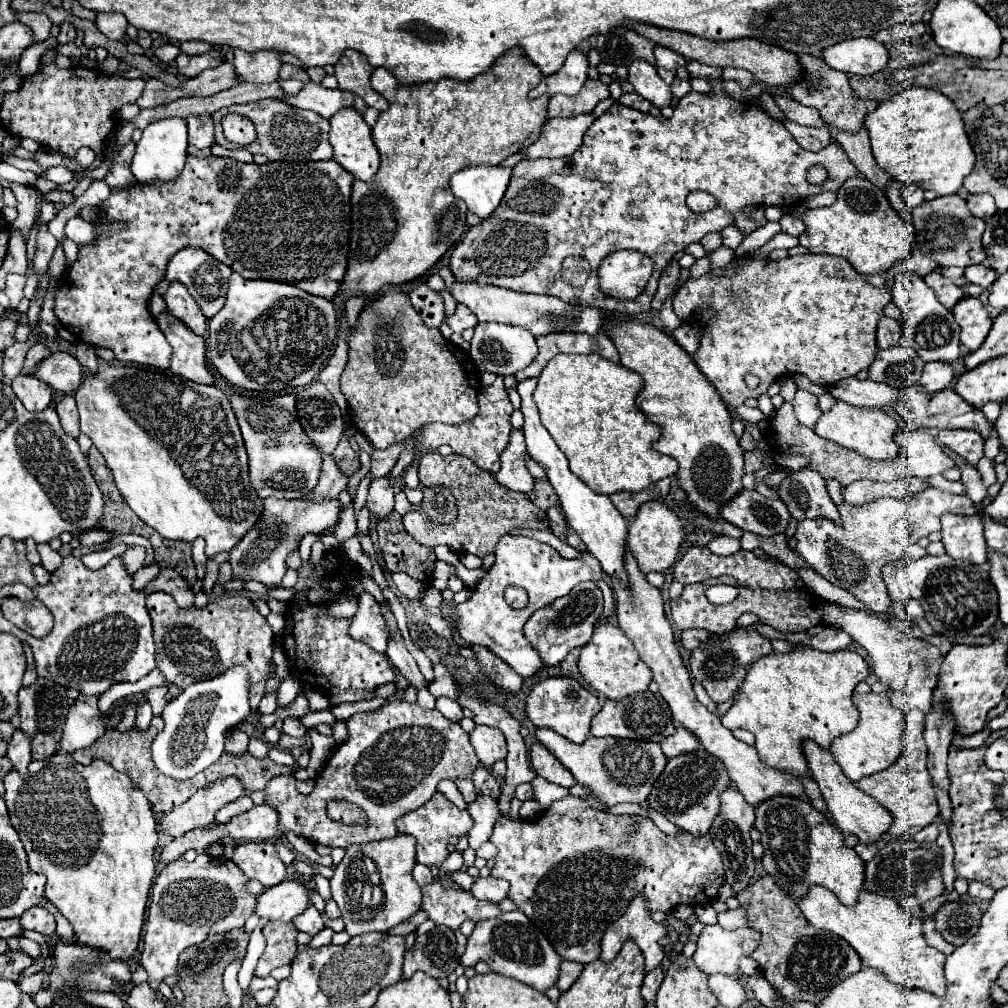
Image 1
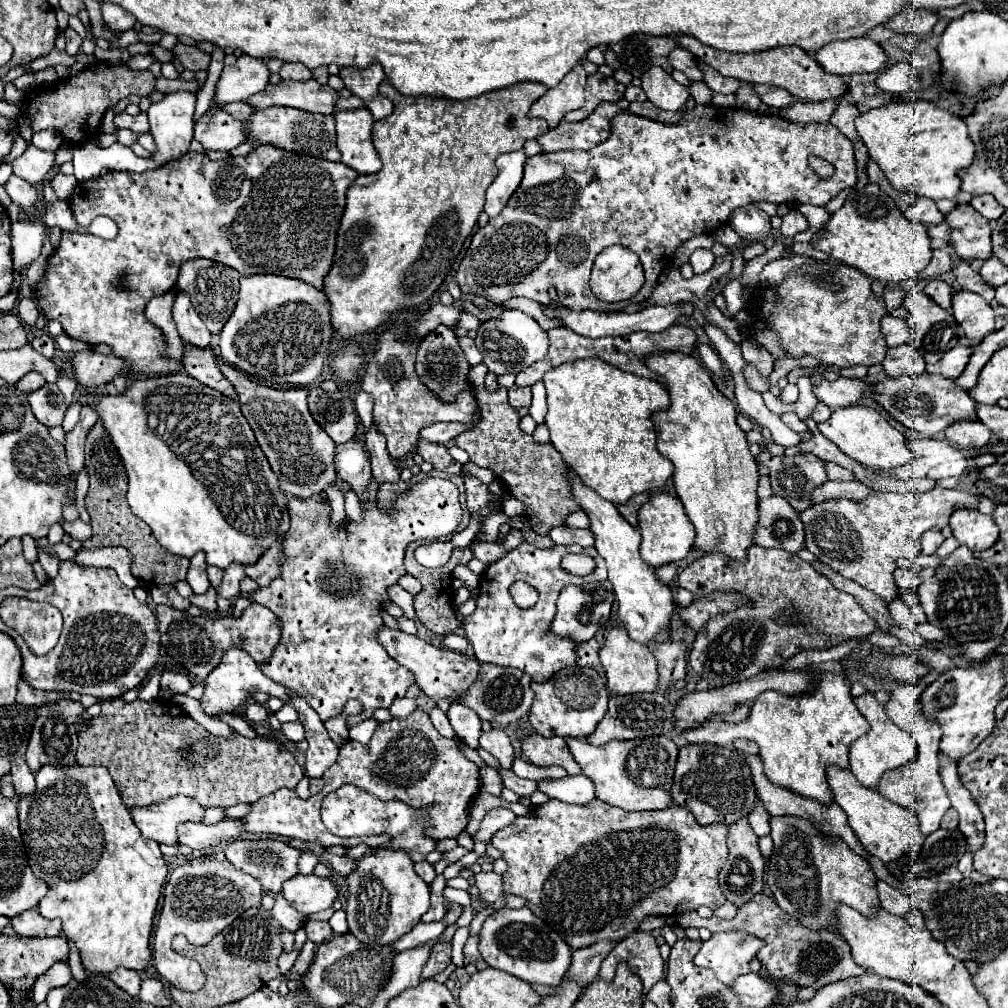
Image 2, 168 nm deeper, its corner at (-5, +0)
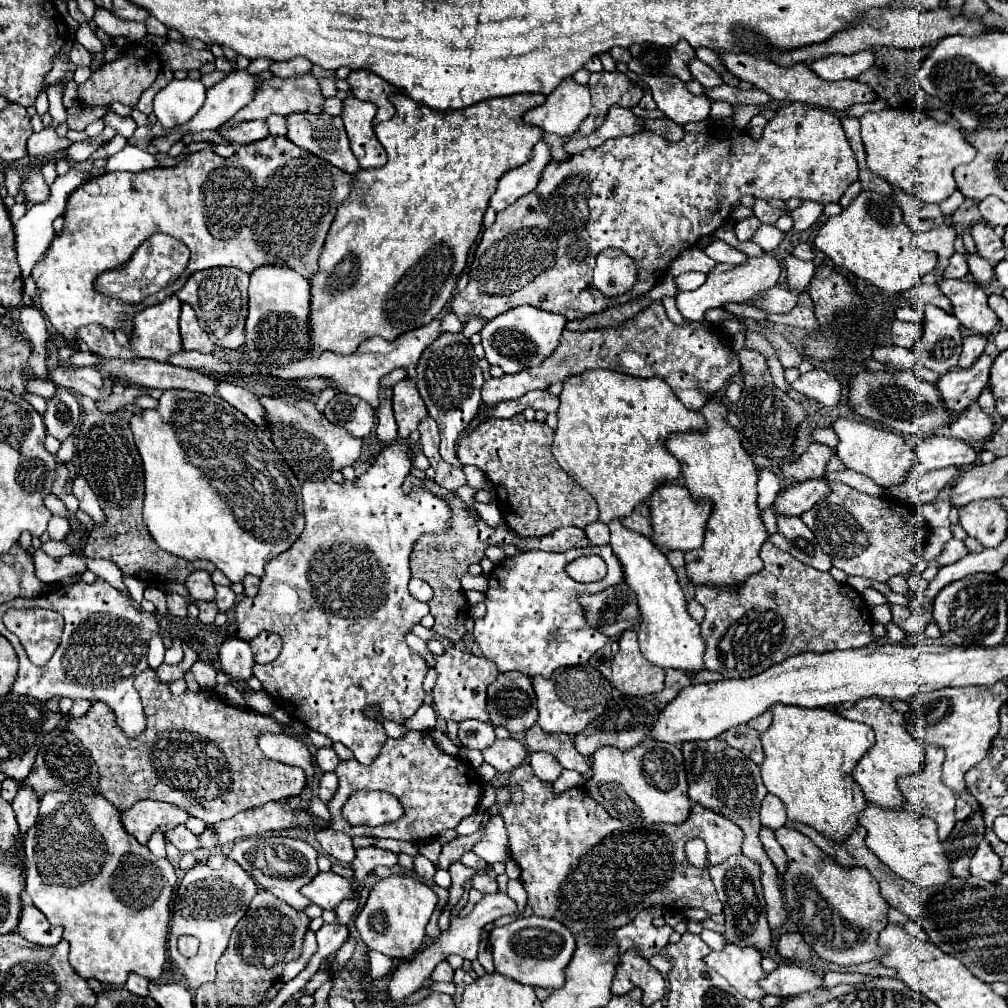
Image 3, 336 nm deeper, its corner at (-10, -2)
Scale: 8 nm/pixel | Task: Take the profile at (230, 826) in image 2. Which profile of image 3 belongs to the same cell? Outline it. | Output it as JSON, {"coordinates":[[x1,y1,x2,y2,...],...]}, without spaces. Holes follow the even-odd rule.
{"coordinates":[[185,825,165,831,165,839,169,839,181,853,193,853,193,851,201,849,201,839,197,835,193,835]]}

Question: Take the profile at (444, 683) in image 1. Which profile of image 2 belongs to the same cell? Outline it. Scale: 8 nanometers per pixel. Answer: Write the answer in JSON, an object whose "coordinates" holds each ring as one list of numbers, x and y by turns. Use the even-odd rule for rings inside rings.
{"coordinates":[[482,665,480,677,472,685,472,689,464,693,464,701,460,703,464,703,466,707,472,707,472,711,476,711,482,721,498,723,498,727,508,727,530,713,530,705,534,701,534,691,530,689,530,681,532,679,526,673,520,673,518,669]]}

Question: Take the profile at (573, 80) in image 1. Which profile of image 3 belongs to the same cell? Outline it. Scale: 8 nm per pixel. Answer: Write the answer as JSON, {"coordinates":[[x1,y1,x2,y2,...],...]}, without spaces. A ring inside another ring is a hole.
{"coordinates":[[565,79,543,105,527,111,523,119,525,123,541,127,545,133,569,137,589,115,589,101,591,95,587,85,579,85,575,79]]}

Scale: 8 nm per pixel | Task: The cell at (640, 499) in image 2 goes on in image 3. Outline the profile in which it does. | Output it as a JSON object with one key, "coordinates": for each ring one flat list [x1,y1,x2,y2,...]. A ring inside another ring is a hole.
{"coordinates":[[639,503,629,517,621,519,621,523,625,527,629,527,631,531,637,531,637,533,649,537,651,535,651,523,649,523,649,507,647,507,647,503]]}

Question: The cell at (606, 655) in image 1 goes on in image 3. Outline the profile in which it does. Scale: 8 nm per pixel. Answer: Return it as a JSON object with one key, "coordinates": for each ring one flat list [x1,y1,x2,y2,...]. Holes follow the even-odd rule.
{"coordinates":[[625,631,619,637,619,651,613,657,611,681,623,695,645,697,663,689,665,673,641,655,635,631]]}

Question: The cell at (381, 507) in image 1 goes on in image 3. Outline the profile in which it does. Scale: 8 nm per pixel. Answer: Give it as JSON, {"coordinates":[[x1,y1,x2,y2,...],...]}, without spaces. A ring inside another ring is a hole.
{"coordinates":[[391,387,389,389,383,389,379,393,379,409,375,411,377,413,377,439,385,445,397,441,397,425,395,425,395,417,393,417,393,409,391,409]]}

